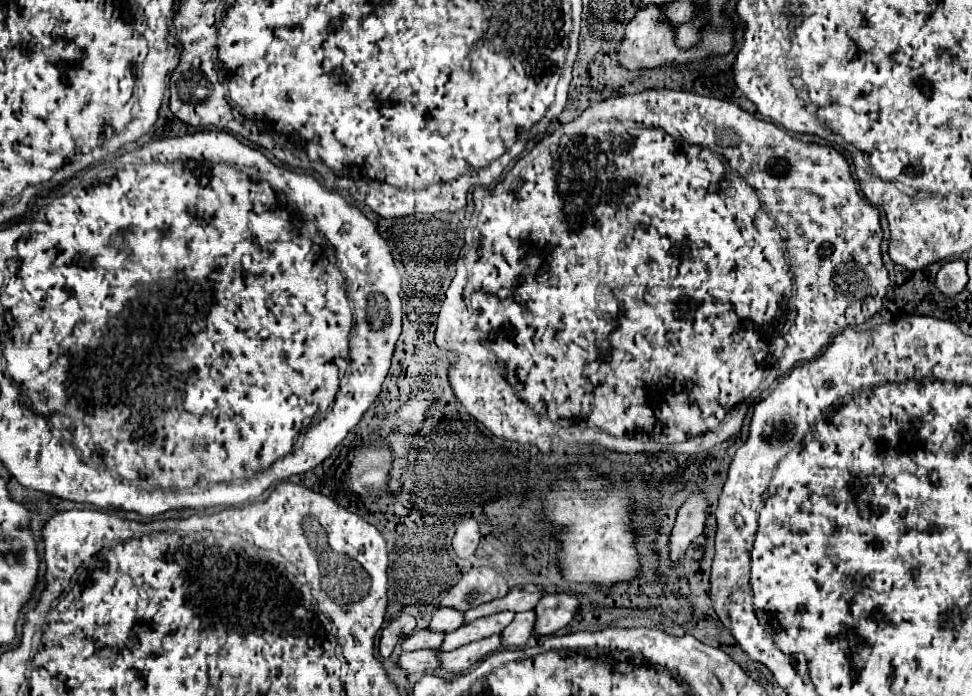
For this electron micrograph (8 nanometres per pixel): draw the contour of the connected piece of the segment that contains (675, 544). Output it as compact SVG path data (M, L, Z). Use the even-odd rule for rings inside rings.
M691 495L677 513L675 527L669 535L669 561L671 567L677 567L691 545L691 541L703 533L705 527L705 509L707 503L701 495Z

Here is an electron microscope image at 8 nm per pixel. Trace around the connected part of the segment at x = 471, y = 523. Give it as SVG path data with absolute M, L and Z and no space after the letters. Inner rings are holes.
M463 519L459 525L457 525L457 531L455 531L455 537L453 537L453 549L459 557L467 559L475 553L477 545L479 545L479 525L475 519Z

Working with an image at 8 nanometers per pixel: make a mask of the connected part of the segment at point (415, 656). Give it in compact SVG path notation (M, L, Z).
M419 649L413 653L403 653L399 657L399 665L407 673L425 673L425 671L437 671L441 663L437 661L441 649Z

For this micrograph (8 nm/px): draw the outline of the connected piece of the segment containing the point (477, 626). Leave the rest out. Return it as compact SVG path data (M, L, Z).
M501 611L501 613L495 613L495 615L479 617L471 623L465 623L459 629L447 633L441 649L443 651L453 651L453 649L463 647L471 641L481 641L483 637L491 637L495 633L501 633L513 621L513 617L515 617L513 611Z

